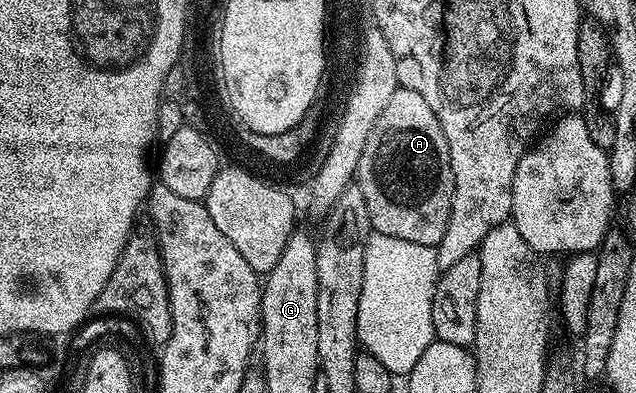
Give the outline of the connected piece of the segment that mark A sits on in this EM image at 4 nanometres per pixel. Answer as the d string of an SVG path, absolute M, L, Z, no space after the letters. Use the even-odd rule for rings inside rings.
M399 86L388 98L384 114L376 118L372 134L364 142L356 183L368 206L371 229L377 235L404 238L404 242L416 242L416 246L438 247L454 197L452 162L444 130L440 130L432 106L416 90Z

